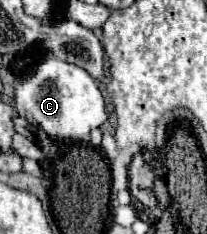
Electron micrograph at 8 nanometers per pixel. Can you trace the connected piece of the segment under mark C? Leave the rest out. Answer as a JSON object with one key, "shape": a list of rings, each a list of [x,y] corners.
{"shape":[[[46,57],[42,63],[34,67],[30,75],[24,75],[16,83],[16,109],[22,113],[32,125],[48,133],[56,139],[74,139],[74,141],[90,141],[90,129],[100,127],[106,121],[106,105],[100,93],[98,83],[78,65],[70,65],[58,57]]]}

